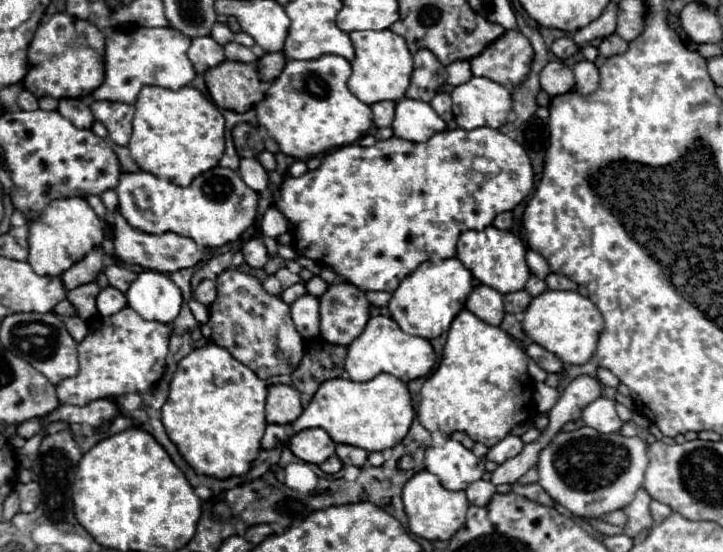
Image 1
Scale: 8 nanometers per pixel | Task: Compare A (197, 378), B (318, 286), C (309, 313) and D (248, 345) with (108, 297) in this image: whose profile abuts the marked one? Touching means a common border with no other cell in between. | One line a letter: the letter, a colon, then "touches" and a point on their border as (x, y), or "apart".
A: apart
B: apart
C: apart
D: apart

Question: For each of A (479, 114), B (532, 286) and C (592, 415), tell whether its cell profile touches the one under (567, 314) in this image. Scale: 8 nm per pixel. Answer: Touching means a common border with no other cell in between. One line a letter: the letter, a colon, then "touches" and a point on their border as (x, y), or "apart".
A: apart
B: touches (541, 293)
C: apart

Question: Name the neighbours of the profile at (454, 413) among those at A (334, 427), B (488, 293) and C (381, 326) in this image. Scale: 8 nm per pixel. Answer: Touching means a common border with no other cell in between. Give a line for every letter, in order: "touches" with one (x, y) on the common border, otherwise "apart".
A: touches (414, 413)
B: touches (480, 318)
C: touches (431, 371)

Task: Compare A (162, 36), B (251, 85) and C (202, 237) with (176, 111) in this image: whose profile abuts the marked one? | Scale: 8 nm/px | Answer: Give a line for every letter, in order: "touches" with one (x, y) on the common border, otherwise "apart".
A: touches (159, 86)
B: touches (214, 102)
C: touches (173, 182)

